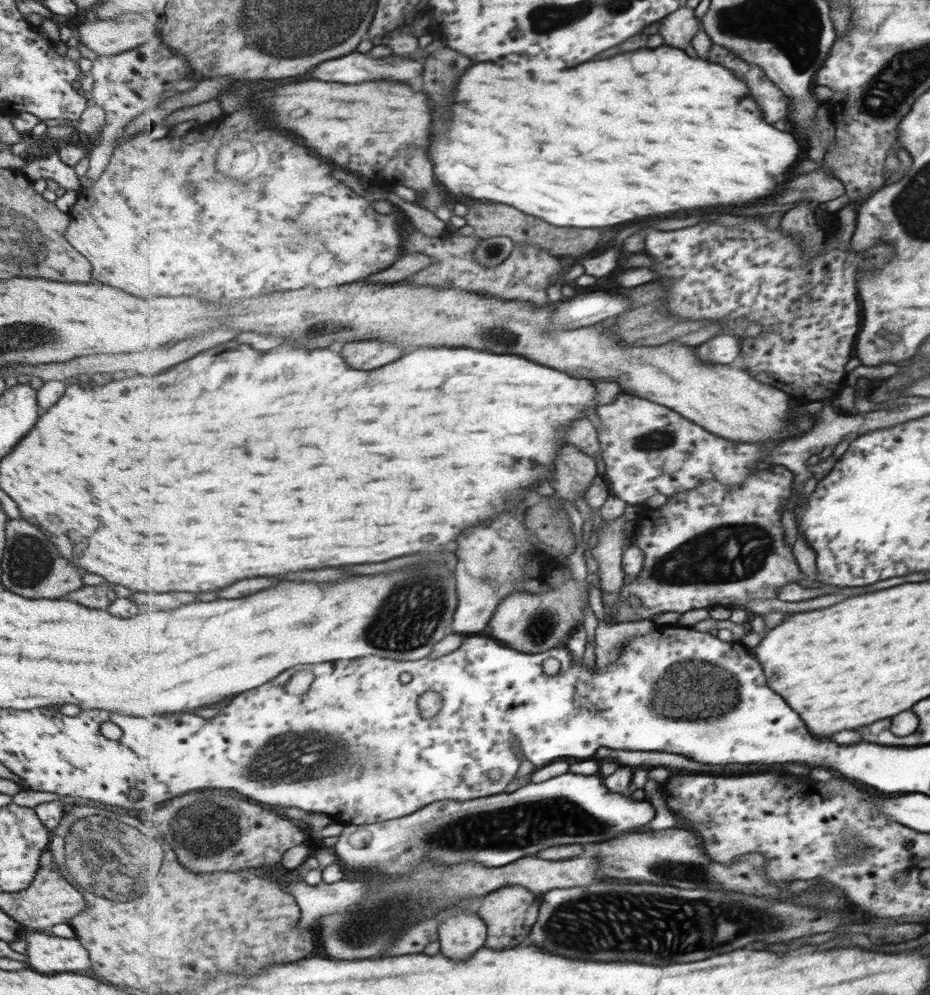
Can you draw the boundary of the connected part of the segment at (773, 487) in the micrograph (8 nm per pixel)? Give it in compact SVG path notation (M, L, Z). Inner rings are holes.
M786 466L772 467L750 476L744 486L730 488L718 481L704 483L697 489L679 492L669 497L668 503L659 507L662 520L642 522L638 528L638 540L633 544L640 547L647 556L644 570L637 579L623 588L623 600L607 614L614 622L632 622L639 619L654 620L665 611L680 614L696 610L709 609L708 606L744 606L756 598L778 598L782 588L794 584L802 576L802 568L794 556L794 548L786 542L786 528L782 522L782 514L790 496L794 494L794 472ZM631 596L639 596L643 600L640 608L629 602Z

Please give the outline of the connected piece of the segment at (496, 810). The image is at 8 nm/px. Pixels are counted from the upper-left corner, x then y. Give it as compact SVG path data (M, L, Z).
M568 772L524 786L512 794L507 792L470 802L436 802L414 816L410 814L370 826L348 826L335 845L335 854L338 860L344 861L348 872L362 870L367 876L370 873L409 873L426 861L450 866L466 860L478 860L489 867L508 866L550 846L598 844L630 832L642 832L648 823L656 820L656 816L658 812L649 801L630 800L624 794L612 794L599 773L582 775Z

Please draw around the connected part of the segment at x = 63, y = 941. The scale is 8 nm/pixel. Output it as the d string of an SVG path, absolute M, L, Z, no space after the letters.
M25 930L23 939L27 942L27 962L35 971L50 974L50 972L88 972L91 969L89 952L76 937L60 938L46 934L44 930Z

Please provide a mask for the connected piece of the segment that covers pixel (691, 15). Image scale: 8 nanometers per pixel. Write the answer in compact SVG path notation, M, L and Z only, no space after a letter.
M687 7L673 12L660 24L662 24L662 36L666 38L666 42L670 46L678 46L682 50L686 50L692 44L692 40L696 38L696 34L700 32L703 25L696 16L695 8Z

